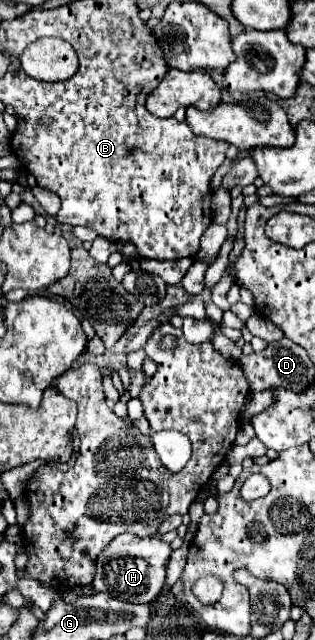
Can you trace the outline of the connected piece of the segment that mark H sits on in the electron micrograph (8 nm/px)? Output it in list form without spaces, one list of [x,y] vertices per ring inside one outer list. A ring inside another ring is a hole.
[[[131,533],[117,535],[109,543],[109,547],[97,557],[97,575],[93,579],[93,587],[101,593],[107,591],[109,595],[121,601],[151,603],[165,585],[169,557],[171,557],[171,545],[157,537],[139,539]]]

